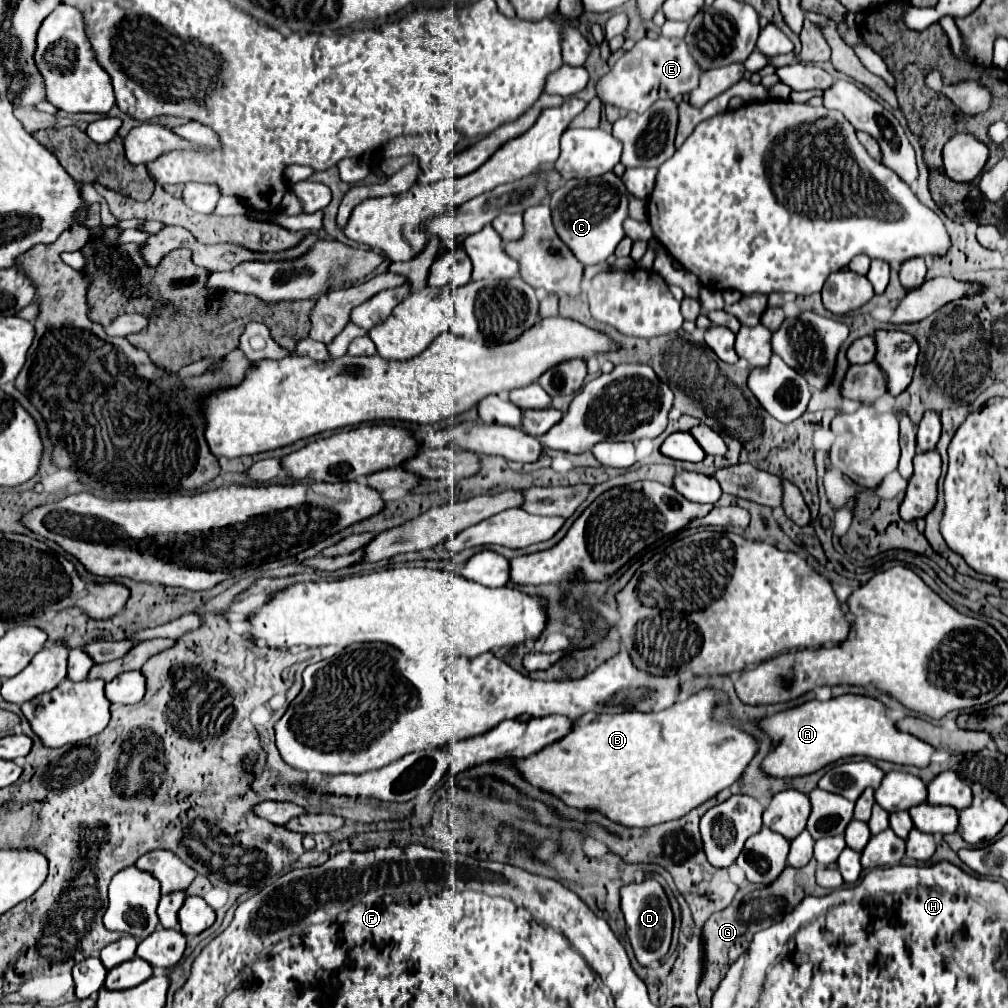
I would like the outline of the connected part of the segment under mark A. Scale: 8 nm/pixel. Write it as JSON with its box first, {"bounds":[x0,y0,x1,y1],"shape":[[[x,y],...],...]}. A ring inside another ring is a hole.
{"bounds":[758,696,934,778],"shape":[[[838,696],[828,702],[810,700],[796,708],[778,712],[758,720],[764,734],[770,736],[774,748],[762,760],[762,772],[772,778],[794,778],[812,774],[840,758],[866,756],[902,766],[924,768],[934,754],[934,748],[910,734],[896,732],[894,722],[886,718],[886,708],[868,696]]]}

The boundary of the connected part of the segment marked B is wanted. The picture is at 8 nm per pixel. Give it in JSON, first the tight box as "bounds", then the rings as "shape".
{"bounds":[514,688,758,828],"shape":[[[708,688],[662,712],[622,712],[612,716],[590,712],[572,722],[568,736],[524,760],[516,760],[514,766],[528,784],[560,798],[566,806],[600,812],[622,826],[648,828],[676,820],[736,782],[758,750],[758,742],[750,734],[728,724],[728,720],[712,722],[712,710],[718,702],[726,702],[726,694]]]}

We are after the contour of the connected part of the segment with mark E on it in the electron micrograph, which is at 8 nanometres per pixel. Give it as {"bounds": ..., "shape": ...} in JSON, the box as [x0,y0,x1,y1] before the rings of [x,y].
{"bounds":[596,36,700,114],"shape":[[[664,36],[642,38],[596,82],[596,96],[602,104],[642,114],[660,98],[678,98],[688,94],[696,88],[698,78],[700,70],[696,68],[684,40],[668,40]]]}

